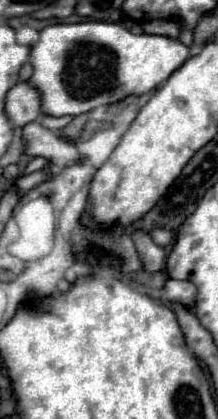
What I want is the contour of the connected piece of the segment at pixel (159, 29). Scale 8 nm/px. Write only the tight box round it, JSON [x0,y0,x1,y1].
[144,19,178,37]

